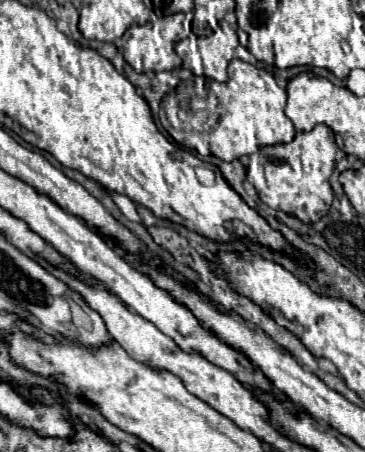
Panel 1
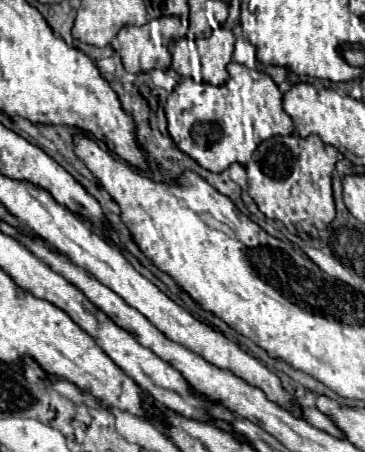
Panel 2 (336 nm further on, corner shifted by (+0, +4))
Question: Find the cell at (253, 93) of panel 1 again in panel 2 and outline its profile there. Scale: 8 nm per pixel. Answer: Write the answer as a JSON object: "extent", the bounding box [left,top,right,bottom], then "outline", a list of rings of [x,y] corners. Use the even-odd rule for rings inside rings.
{"extent":[166,64,294,172],"outline":[[[228,64],[230,80],[222,86],[196,84],[182,78],[166,102],[168,132],[182,152],[192,156],[202,168],[222,172],[230,164],[248,164],[256,146],[272,136],[288,136],[294,130],[292,118],[282,108],[282,94],[268,74],[248,70],[242,64]]]}

